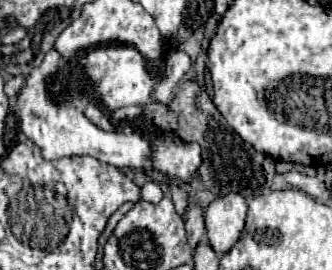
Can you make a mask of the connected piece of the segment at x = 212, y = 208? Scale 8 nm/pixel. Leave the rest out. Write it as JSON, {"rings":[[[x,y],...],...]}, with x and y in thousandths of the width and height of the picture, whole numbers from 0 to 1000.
{"rings":[[[690,715],[648,737],[617,781],[623,878],[648,937],[684,937],[720,885],[744,804],[744,737],[726,715]]]}

